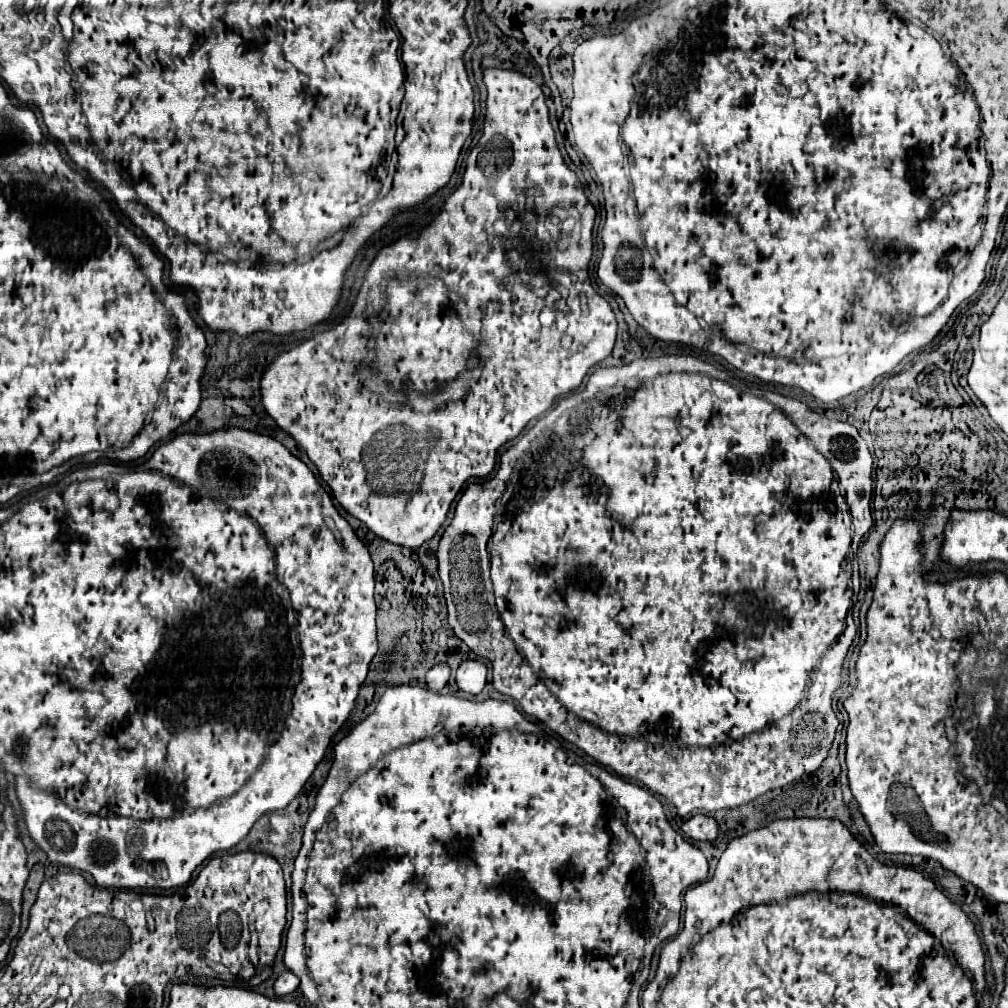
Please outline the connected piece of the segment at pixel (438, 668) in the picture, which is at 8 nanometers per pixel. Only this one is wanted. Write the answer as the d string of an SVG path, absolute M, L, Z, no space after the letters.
M435 665L427 671L427 687L433 693L439 693L449 681L449 665Z

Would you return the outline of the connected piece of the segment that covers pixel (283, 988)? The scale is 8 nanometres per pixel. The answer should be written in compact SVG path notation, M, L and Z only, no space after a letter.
M291 971L281 973L281 975L277 977L277 981L275 981L275 993L277 993L279 997L289 995L289 993L295 993L297 989L299 989L299 977L297 977L295 973L291 973Z

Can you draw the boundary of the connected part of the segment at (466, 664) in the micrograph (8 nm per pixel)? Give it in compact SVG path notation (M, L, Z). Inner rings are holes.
M463 661L457 669L457 687L469 695L479 695L487 683L487 667L481 661Z

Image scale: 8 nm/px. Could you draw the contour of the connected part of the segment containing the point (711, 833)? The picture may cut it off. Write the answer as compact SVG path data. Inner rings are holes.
M695 815L683 823L683 833L693 841L715 841L717 839L717 823L711 817Z

